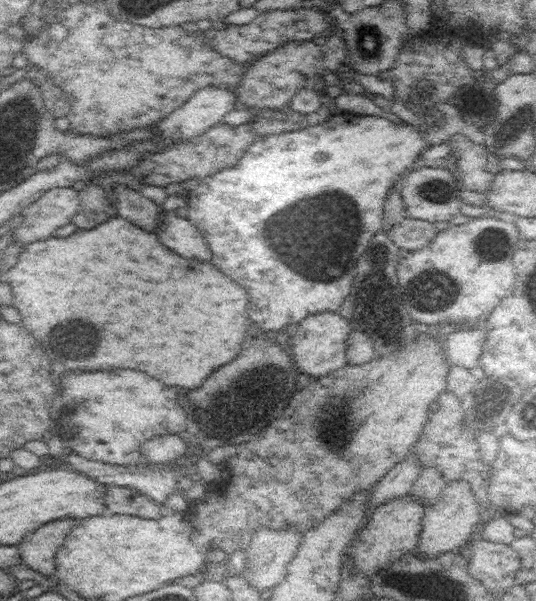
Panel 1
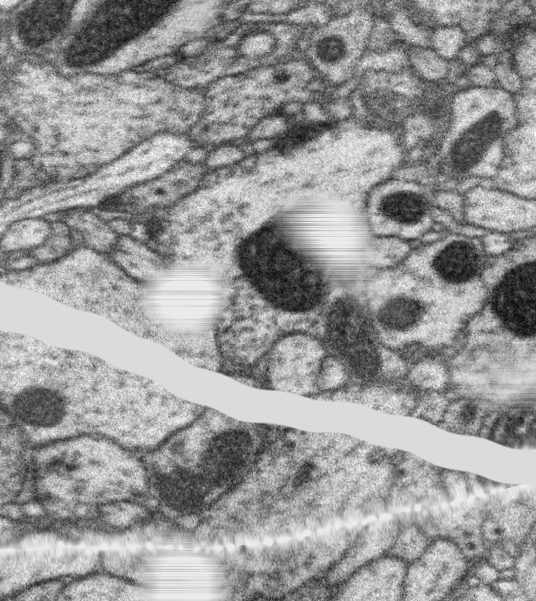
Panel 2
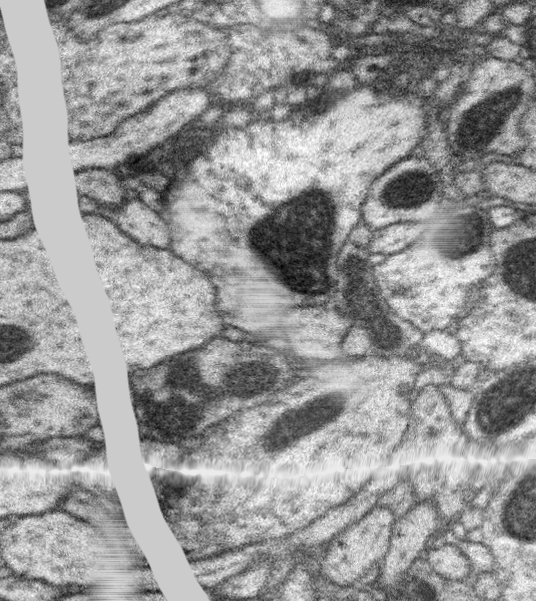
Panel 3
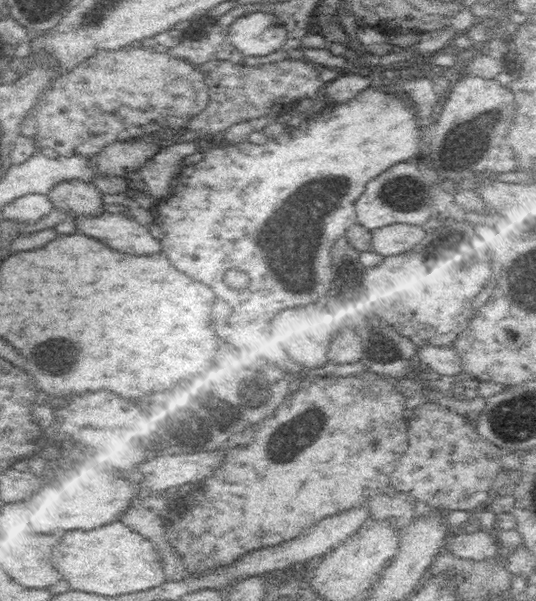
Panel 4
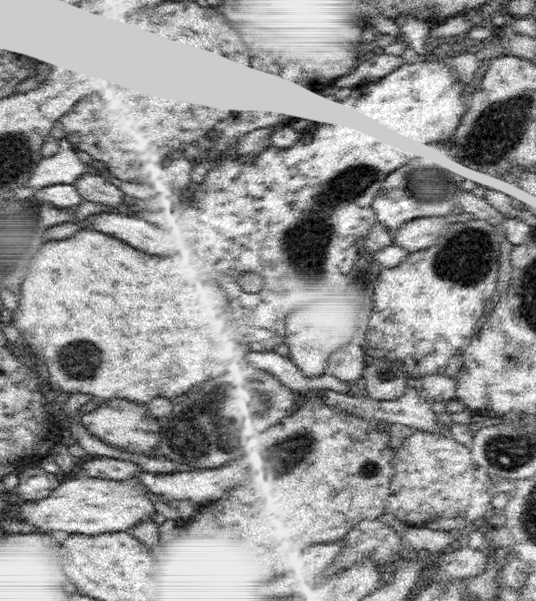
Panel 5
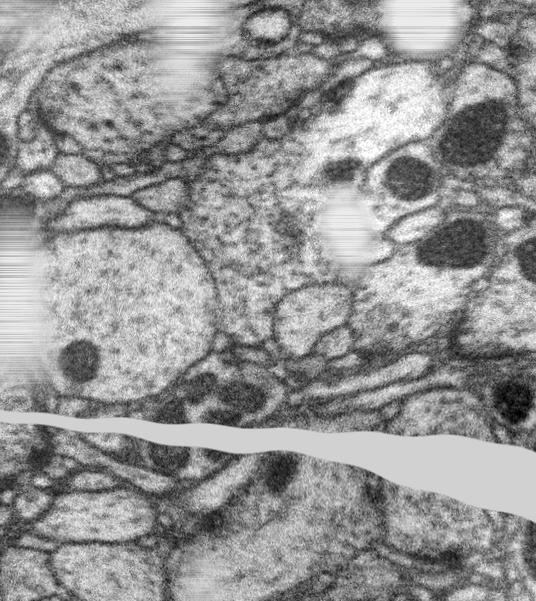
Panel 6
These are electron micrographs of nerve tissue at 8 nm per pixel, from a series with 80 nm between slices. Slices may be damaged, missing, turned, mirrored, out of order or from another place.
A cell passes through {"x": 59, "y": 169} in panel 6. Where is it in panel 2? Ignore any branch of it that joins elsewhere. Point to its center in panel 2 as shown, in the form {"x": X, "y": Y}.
{"x": 97, "y": 235}

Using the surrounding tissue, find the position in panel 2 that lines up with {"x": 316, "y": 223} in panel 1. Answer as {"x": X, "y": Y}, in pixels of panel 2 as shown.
{"x": 285, "y": 247}

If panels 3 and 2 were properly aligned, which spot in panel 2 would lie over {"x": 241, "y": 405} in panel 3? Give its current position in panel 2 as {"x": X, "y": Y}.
{"x": 225, "y": 482}

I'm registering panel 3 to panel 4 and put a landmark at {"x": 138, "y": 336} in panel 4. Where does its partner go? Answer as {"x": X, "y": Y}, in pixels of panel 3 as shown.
{"x": 132, "y": 315}

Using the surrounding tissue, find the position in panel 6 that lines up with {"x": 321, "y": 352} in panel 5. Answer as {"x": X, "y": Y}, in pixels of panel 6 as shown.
{"x": 309, "y": 341}

